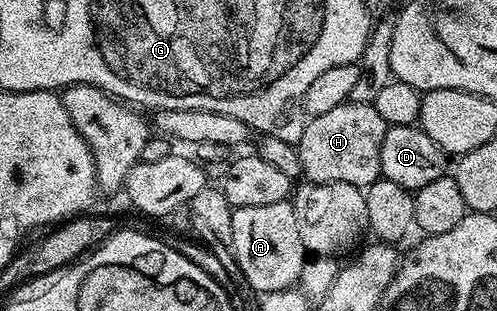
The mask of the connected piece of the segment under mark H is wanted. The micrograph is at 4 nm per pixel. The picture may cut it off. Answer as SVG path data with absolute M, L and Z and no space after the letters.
M351 100L338 104L338 108L326 112L323 116L308 118L298 143L304 178L309 183L336 182L367 188L379 182L382 168L382 144L388 125L378 116L372 104L358 104Z

